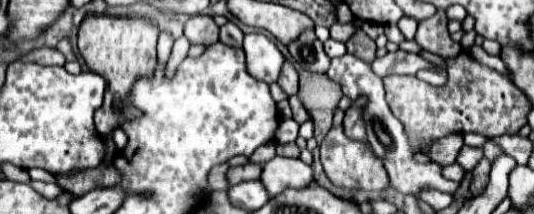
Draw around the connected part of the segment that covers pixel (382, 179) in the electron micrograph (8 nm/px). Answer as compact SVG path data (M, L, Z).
M342 125L332 127L330 133L324 137L324 141L320 143L320 159L322 159L328 179L342 189L382 191L388 187L388 173L384 169L382 159L378 159L368 145L362 145L362 141L350 141L350 137L346 137Z

